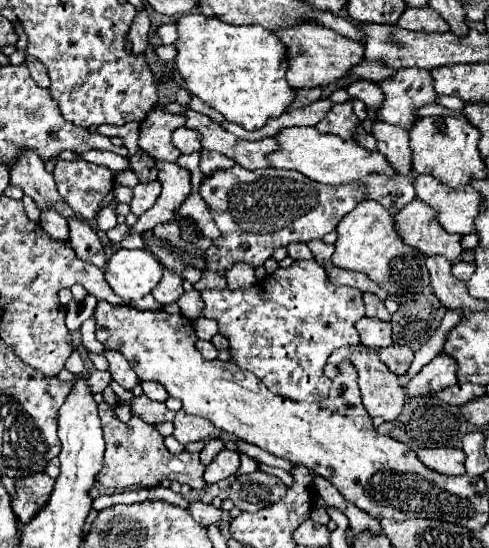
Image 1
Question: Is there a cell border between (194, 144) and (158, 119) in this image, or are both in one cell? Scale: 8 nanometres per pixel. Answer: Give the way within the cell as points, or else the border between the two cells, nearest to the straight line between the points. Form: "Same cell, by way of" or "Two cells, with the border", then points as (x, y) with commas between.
Two cells, with the border (181, 154), (180, 150), (172, 143), (172, 135), (174, 134), (174, 131), (176, 129), (185, 126)

